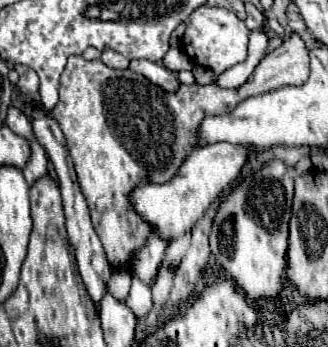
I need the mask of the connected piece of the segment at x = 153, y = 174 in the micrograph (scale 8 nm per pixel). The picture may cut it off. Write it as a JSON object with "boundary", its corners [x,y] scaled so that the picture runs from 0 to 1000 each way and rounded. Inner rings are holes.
{"boundary":[[[890,95],[866,124],[817,153],[787,193],[774,199],[768,222],[726,256],[677,256],[659,239],[640,245],[549,245],[537,268],[506,268],[482,245],[463,245],[445,222],[402,210],[390,199],[335,199],[311,176],[262,176],[256,164],[213,164],[207,187],[183,222],[183,285],[159,320],[140,320],[146,337],[177,349],[195,395],[201,395],[201,429],[226,464],[226,487],[238,504],[238,527],[250,545],[250,562],[268,585],[280,648],[317,706],[323,741],[348,775],[396,775],[402,741],[415,718],[439,706],[439,695],[463,677],[463,660],[415,625],[415,608],[402,602],[396,562],[415,533],[445,527],[500,527],[518,522],[549,476],[561,470],[561,452],[598,424],[585,406],[598,406],[598,360],[622,337],[695,326],[695,314],[713,314],[732,291],[799,274],[829,256],[854,256],[872,245],[921,245],[939,228],[939,130],[909,95]]]}

